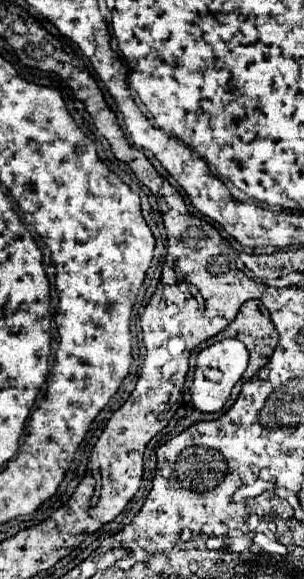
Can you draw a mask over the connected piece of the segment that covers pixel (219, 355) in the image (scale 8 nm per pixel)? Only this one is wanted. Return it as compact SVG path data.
M223 339L223 341L217 341L217 343L205 347L197 355L197 371L195 371L195 379L191 385L191 399L193 399L195 409L199 409L203 413L221 411L231 395L231 389L245 373L247 361L249 361L247 347L239 339Z

